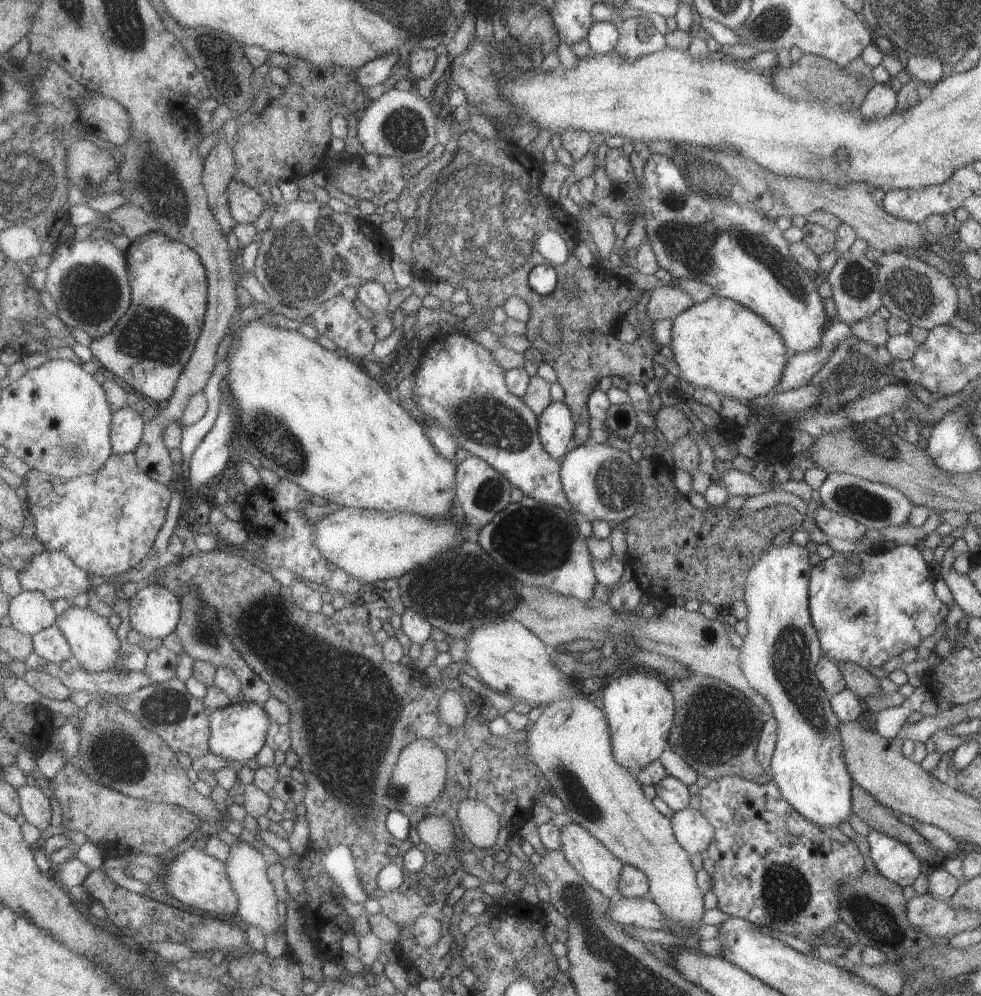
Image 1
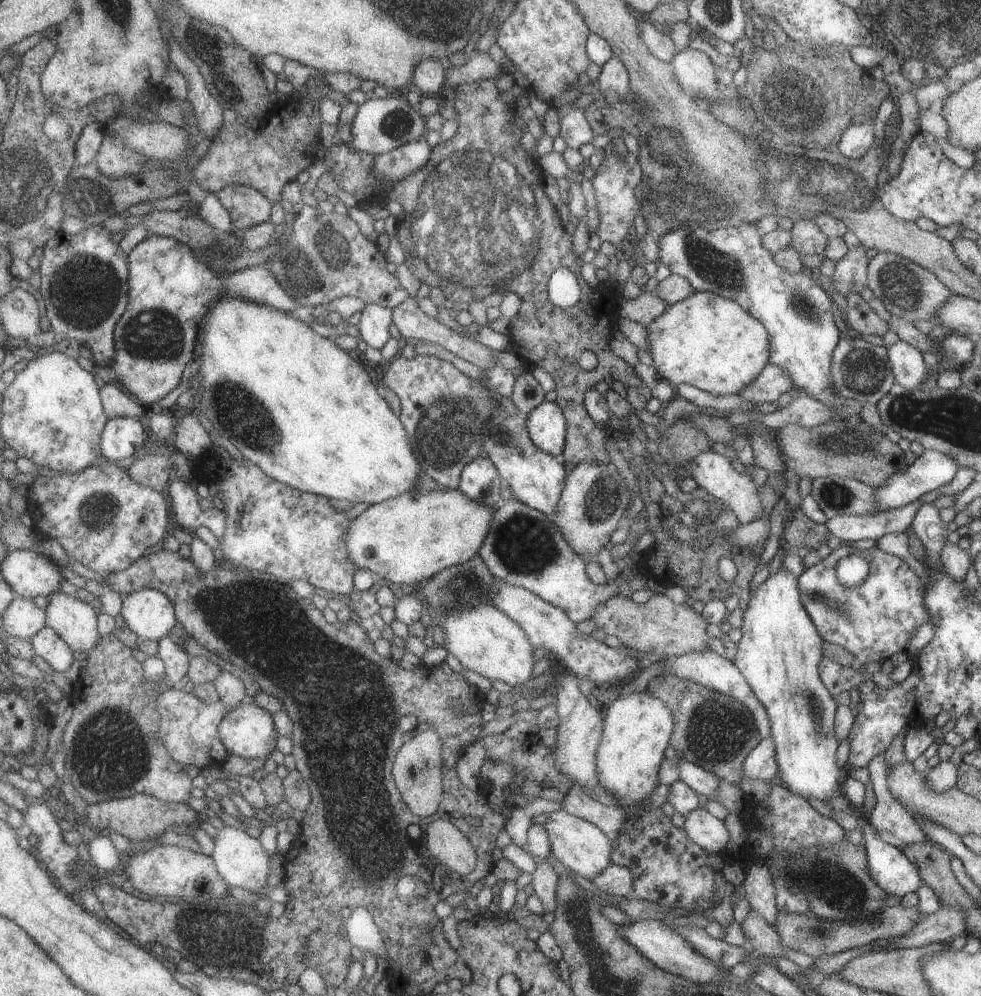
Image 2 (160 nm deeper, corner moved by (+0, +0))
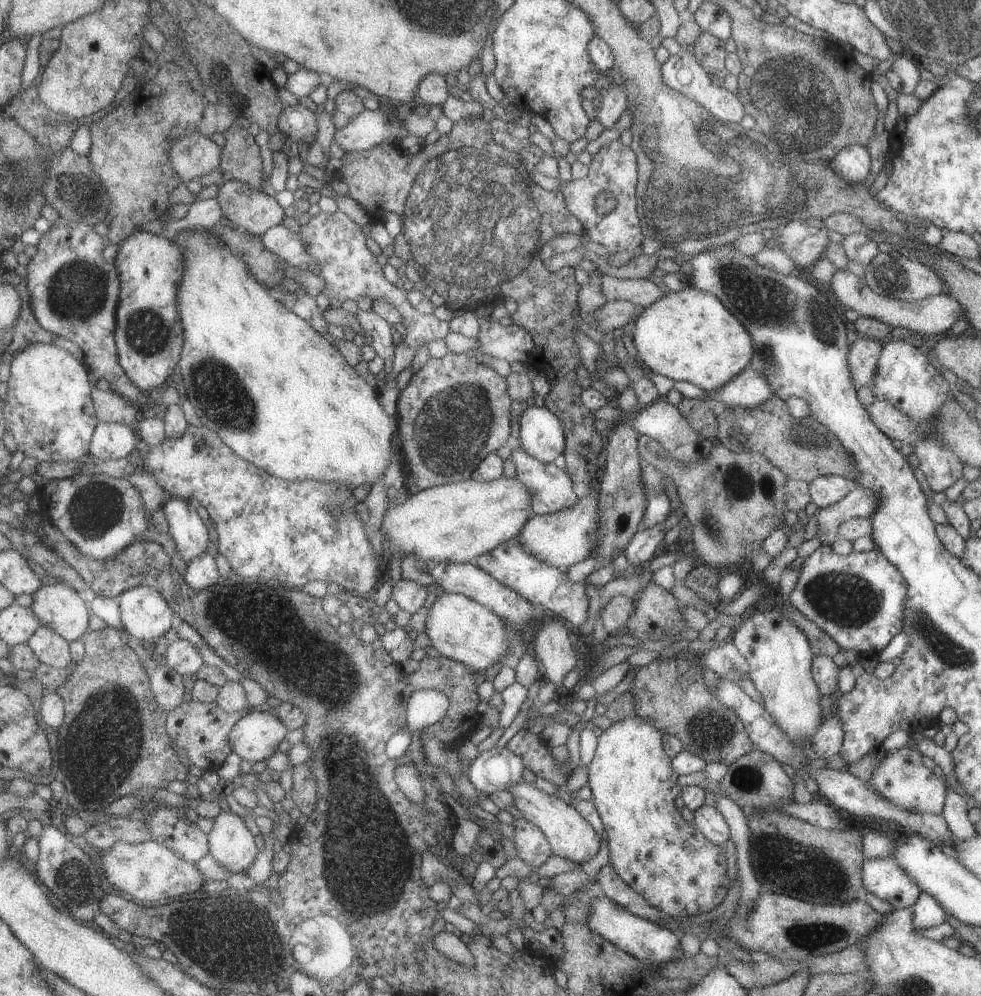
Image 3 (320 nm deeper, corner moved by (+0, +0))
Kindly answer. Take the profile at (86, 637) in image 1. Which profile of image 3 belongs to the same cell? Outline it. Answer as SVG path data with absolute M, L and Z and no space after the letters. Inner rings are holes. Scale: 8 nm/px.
M61 581L44 585L34 593L31 608L37 613L43 625L51 627L70 643L84 638L88 632L91 615L93 614L91 605L85 602L73 588L67 586L67 583Z

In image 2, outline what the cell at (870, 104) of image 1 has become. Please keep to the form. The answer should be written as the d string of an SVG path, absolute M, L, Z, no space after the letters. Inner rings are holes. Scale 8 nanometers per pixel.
M870 115L863 123L849 125L840 136L836 151L846 159L860 159L873 145L873 120Z

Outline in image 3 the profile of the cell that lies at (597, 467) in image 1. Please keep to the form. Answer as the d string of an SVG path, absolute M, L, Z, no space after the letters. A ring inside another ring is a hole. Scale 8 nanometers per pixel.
M599 482L593 484L593 488L589 488L585 496L579 496L578 489L576 503L570 505L568 509L548 515L532 515L527 519L518 534L520 547L537 560L550 567L557 567L559 570L565 570L572 564L587 558L596 541L598 484Z

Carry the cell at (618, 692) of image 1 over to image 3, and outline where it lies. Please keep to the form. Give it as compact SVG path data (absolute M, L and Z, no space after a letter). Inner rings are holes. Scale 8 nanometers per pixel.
M641 717L629 718L623 722L611 723L611 726L604 730L597 738L597 747L595 747L593 757L588 768L587 785L590 788L592 798L591 802L603 824L604 834L606 836L606 847L608 850L608 863L613 867L621 880L627 883L639 896L645 899L645 902L659 910L660 913L672 917L673 919L681 919L692 917L702 912L713 910L726 897L729 888L729 878L727 877L727 864L725 863L724 846L713 844L707 840L695 825L686 822L679 813L679 809L673 805L673 800L678 796L682 786L678 783L678 774L672 771L670 758L665 754L661 744L661 733L656 729L653 723L641 720Z

